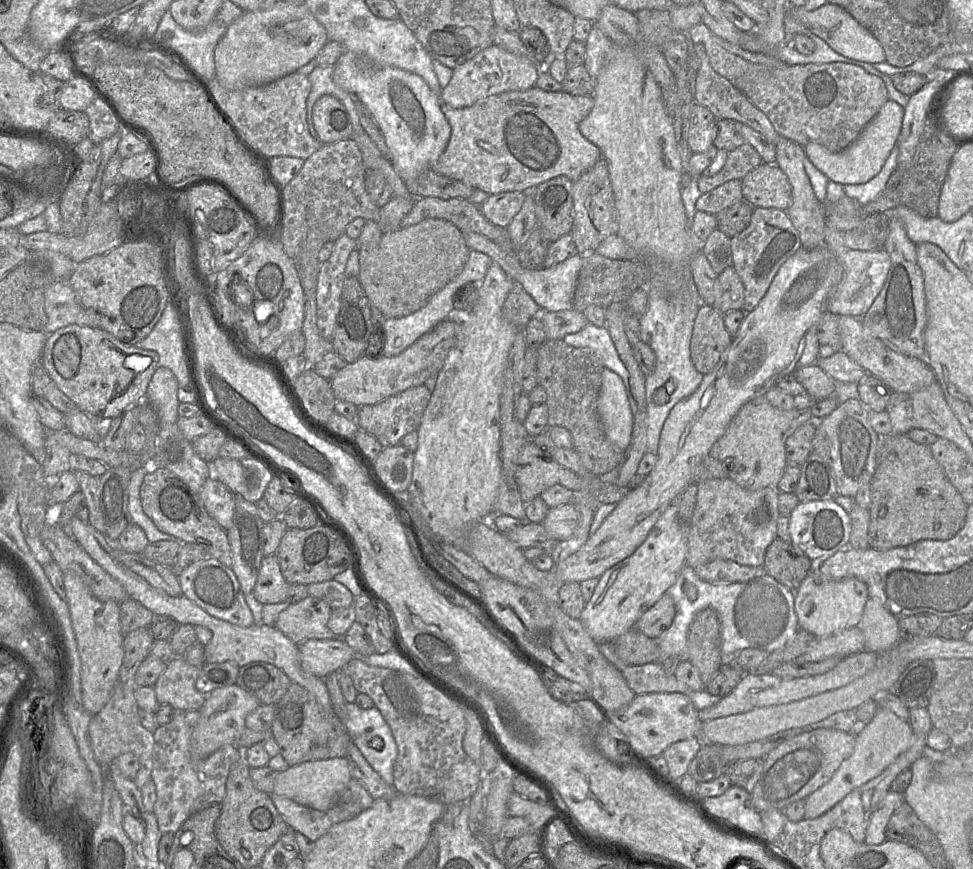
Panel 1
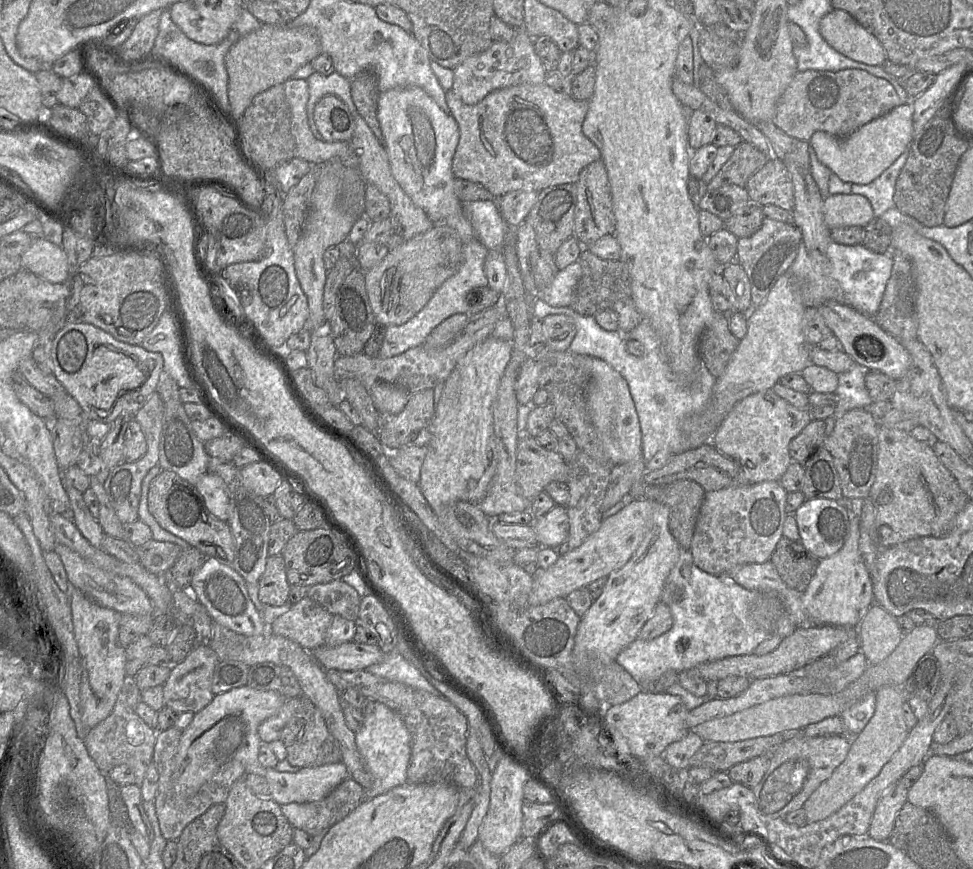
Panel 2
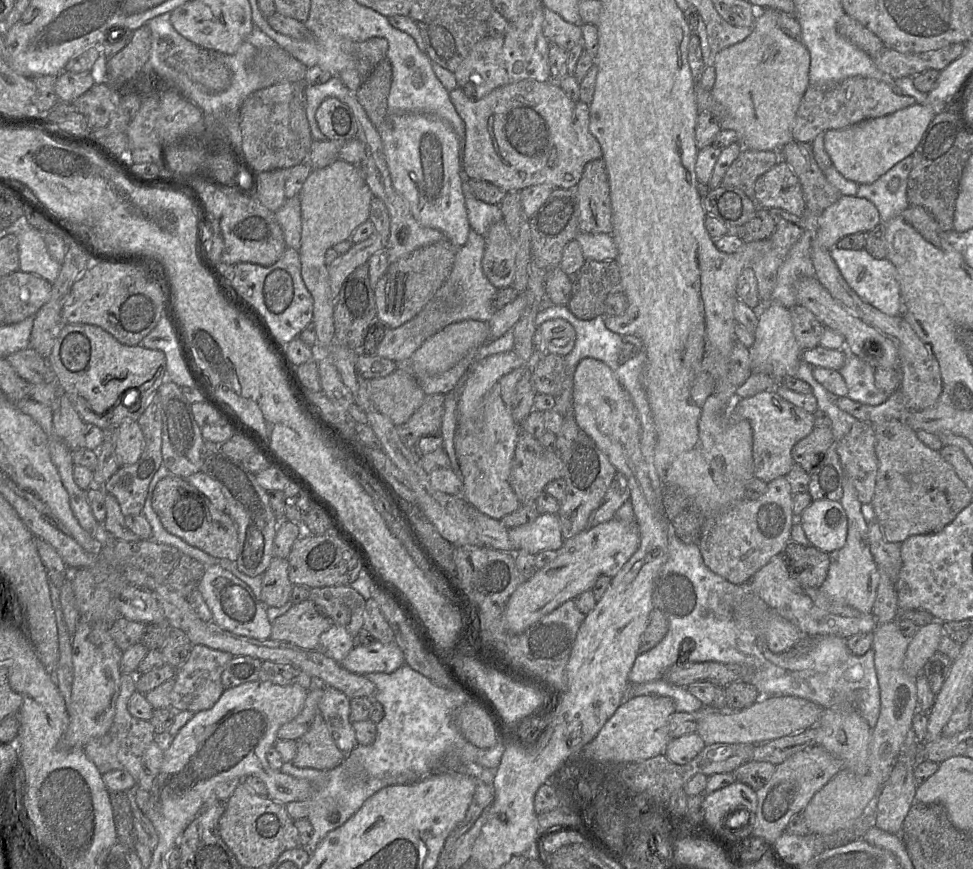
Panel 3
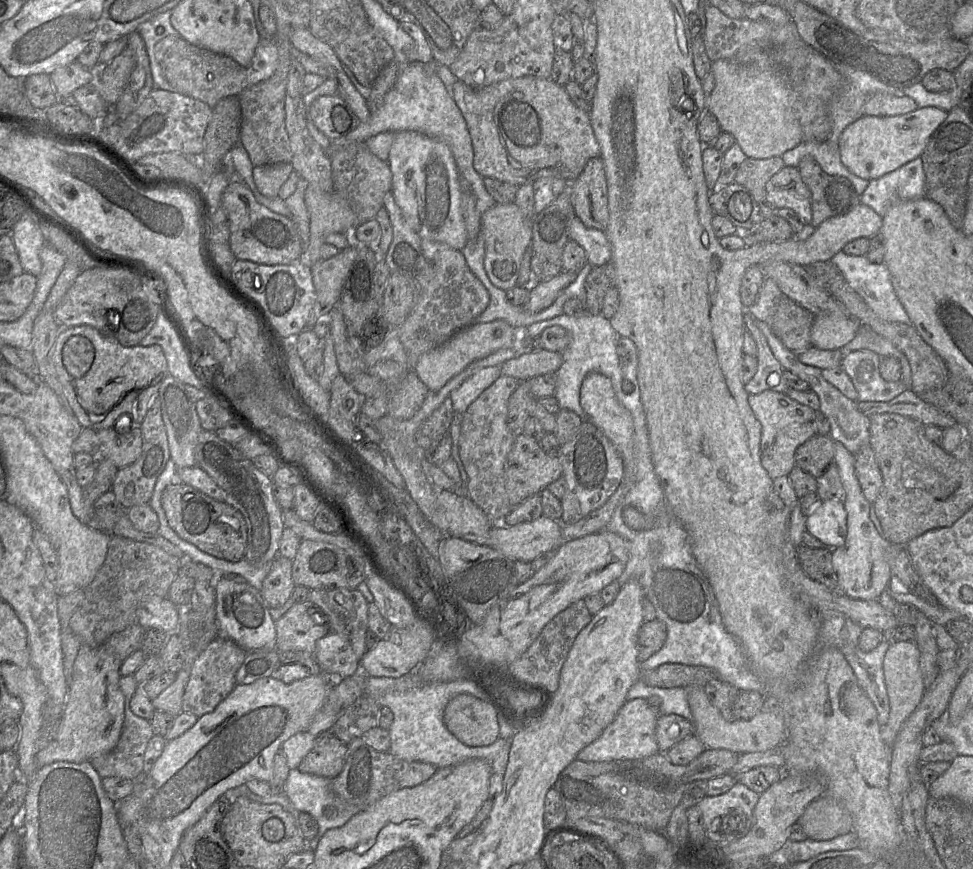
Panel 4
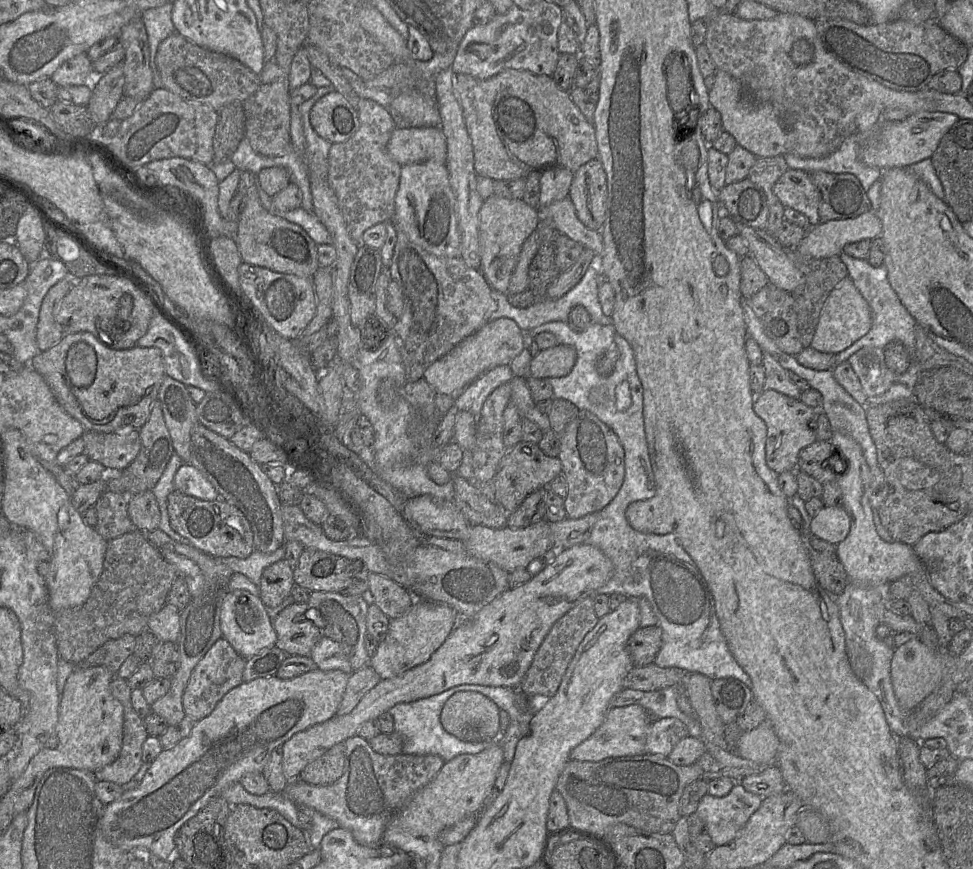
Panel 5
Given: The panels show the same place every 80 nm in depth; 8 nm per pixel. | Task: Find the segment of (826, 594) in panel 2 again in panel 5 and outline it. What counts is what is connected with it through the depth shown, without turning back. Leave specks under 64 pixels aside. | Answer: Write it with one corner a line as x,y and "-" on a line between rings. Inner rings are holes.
834,432
829,442
841,456
844,466
844,471
838,473
842,466
837,463
835,455
836,481
842,492
843,508
851,519
849,534
836,545
835,556
842,563
850,583
867,586
891,583
910,572
928,579
926,568
914,553
912,546
901,542
886,542
877,533
873,523
873,509
869,503
870,472
860,445
850,436
840,432

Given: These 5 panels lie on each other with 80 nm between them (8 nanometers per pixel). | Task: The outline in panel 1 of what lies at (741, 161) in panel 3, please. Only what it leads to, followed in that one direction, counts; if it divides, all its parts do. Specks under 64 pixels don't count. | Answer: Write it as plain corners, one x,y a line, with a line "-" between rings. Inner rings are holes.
744,142
736,149
728,152
725,164
718,173
710,177
698,176
698,188
701,193
706,193
730,180
741,180
762,163
762,159
755,148

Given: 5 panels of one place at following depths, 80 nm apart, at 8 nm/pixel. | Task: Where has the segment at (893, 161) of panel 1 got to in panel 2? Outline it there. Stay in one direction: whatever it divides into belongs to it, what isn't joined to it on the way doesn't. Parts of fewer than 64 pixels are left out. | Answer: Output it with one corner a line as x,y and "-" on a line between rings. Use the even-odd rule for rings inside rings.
906,150
873,182
865,185
852,185
851,194
866,197
871,203
875,217
881,217
888,209
895,207
895,184
907,157

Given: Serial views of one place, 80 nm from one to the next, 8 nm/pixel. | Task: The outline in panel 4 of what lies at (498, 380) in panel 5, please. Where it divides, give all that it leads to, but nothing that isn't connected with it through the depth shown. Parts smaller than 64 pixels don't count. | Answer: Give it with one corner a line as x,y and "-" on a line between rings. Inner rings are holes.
496,365
481,369
466,379
459,388
453,390
449,395
454,412
463,415
471,403
501,375
501,366

